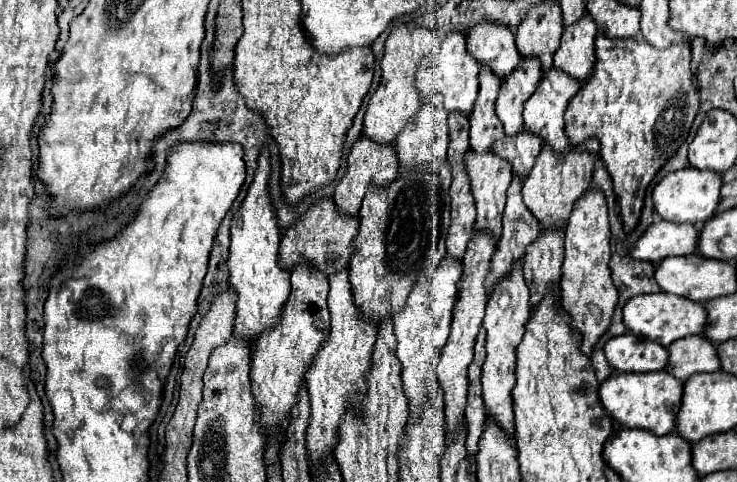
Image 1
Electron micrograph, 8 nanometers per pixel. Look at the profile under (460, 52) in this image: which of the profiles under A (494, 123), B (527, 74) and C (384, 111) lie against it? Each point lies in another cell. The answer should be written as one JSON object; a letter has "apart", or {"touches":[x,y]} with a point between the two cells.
{"A":{"touches":[477,91]},"B":"apart","C":{"touches":[416,72]}}

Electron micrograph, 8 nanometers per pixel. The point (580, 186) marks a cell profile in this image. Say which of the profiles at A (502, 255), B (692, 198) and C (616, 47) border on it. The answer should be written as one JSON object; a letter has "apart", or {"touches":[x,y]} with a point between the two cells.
{"A":{"touches":[528,206]},"B":"apart","C":{"touches":[586,140]}}

